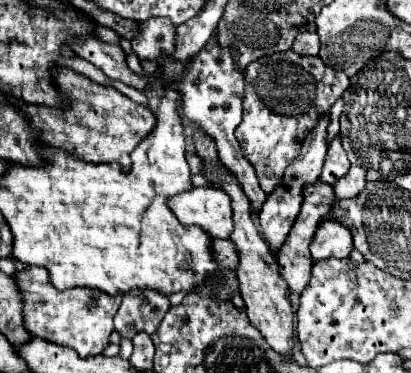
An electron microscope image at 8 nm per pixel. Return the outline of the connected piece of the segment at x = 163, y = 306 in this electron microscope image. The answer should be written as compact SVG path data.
M131 291L123 295L123 303L115 315L115 331L123 339L145 331L153 335L169 309L169 297L157 291Z

